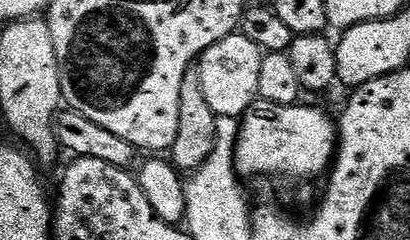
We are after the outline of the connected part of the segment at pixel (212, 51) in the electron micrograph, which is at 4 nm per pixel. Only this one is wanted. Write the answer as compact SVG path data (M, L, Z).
M234 33L211 45L199 56L195 67L199 73L199 85L203 85L203 97L207 97L207 105L211 105L217 116L226 115L240 120L254 106L258 98L262 54L261 48L256 47L247 36Z

